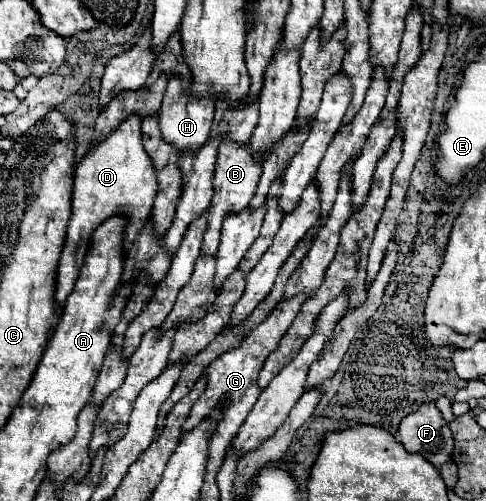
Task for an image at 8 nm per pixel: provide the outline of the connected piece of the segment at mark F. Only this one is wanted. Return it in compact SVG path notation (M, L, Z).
M435 404L419 406L417 412L399 424L399 440L407 452L421 454L435 468L453 454L453 436Z

